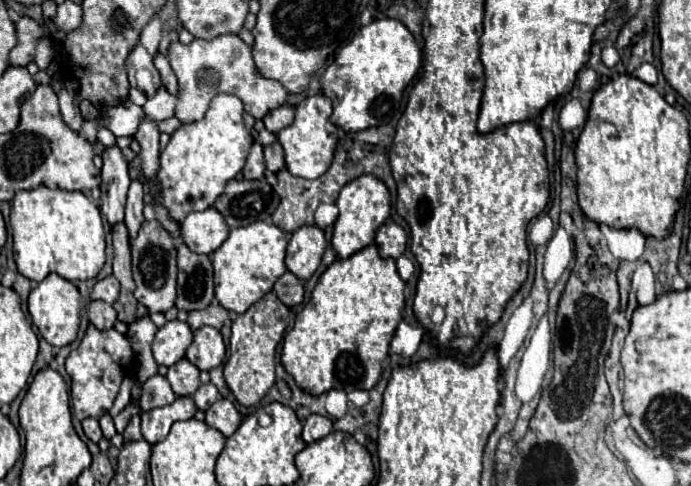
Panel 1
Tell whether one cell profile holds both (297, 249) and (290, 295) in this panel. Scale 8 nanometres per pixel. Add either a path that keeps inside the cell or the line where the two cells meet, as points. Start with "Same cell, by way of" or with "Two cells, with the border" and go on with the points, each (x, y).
Two cells, with the border (288, 270), (291, 271), (293, 275), (296, 275), (300, 280), (302, 280), (303, 283)

